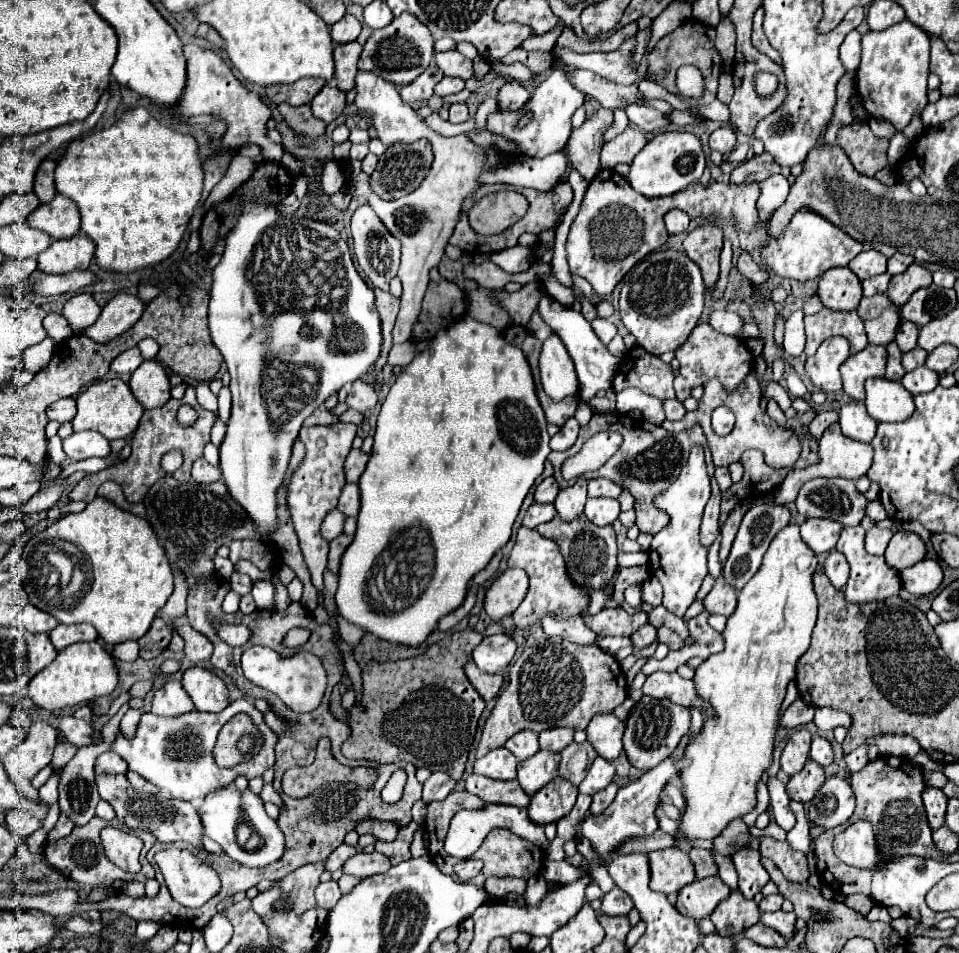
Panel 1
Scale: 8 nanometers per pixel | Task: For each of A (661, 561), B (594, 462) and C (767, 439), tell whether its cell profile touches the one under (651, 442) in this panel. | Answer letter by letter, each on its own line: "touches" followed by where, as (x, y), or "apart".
A: touches (669, 485)
B: touches (609, 430)
C: touches (688, 428)

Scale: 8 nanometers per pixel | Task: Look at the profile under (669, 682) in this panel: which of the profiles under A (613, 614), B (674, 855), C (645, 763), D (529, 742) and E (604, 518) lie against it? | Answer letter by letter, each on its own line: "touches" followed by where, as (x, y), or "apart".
A: apart
B: apart
C: touches (664, 699)
D: apart
E: apart

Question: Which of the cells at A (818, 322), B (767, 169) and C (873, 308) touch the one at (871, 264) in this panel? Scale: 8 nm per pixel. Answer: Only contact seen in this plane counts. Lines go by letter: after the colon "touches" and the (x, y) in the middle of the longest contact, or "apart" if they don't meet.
A: apart
B: apart
C: apart

